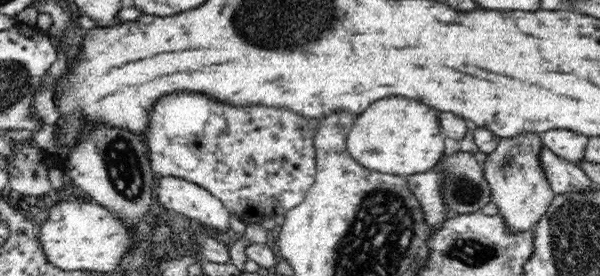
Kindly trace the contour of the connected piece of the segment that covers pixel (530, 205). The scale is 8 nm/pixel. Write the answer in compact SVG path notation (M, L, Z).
M526 133L510 140L500 140L482 166L484 178L490 187L491 201L498 208L498 215L512 233L533 230L537 222L549 209L555 192L547 182L544 169L540 165L541 139L538 133Z

